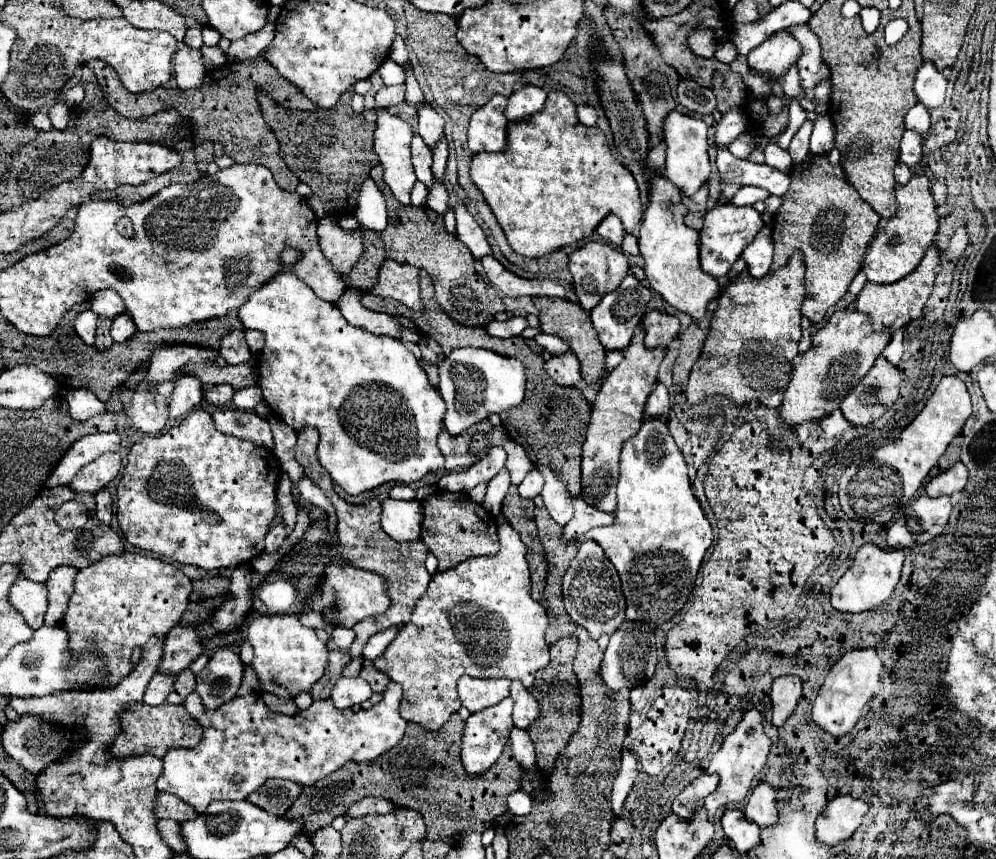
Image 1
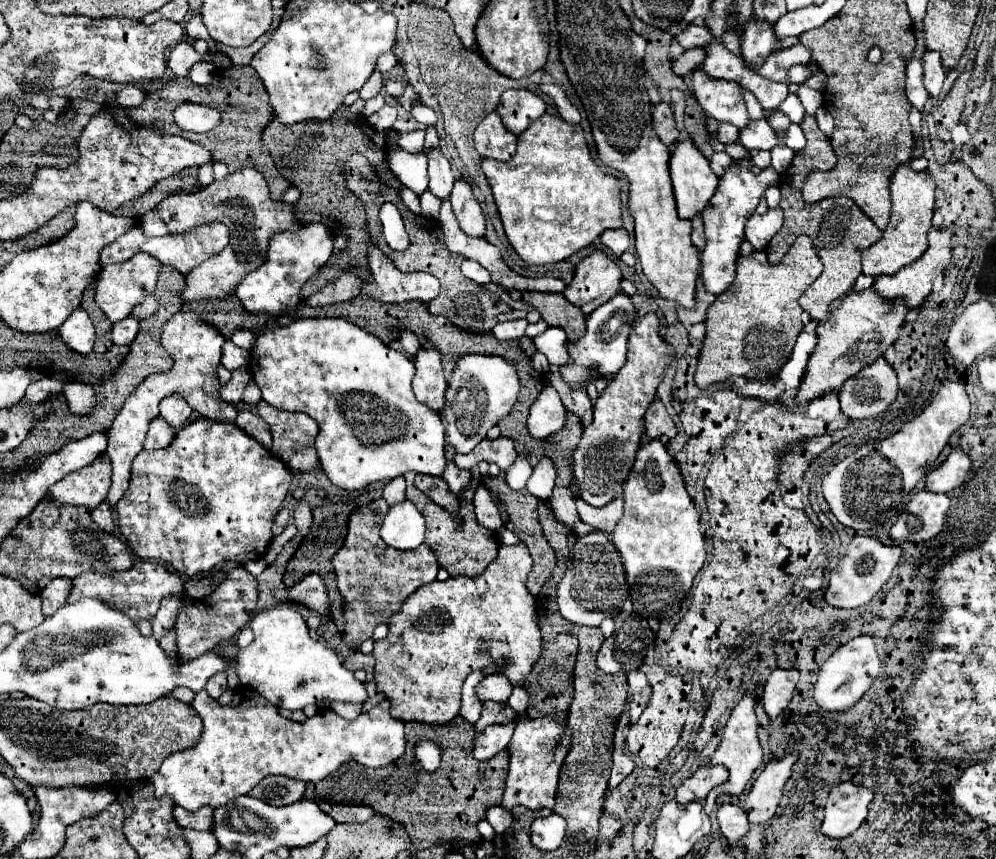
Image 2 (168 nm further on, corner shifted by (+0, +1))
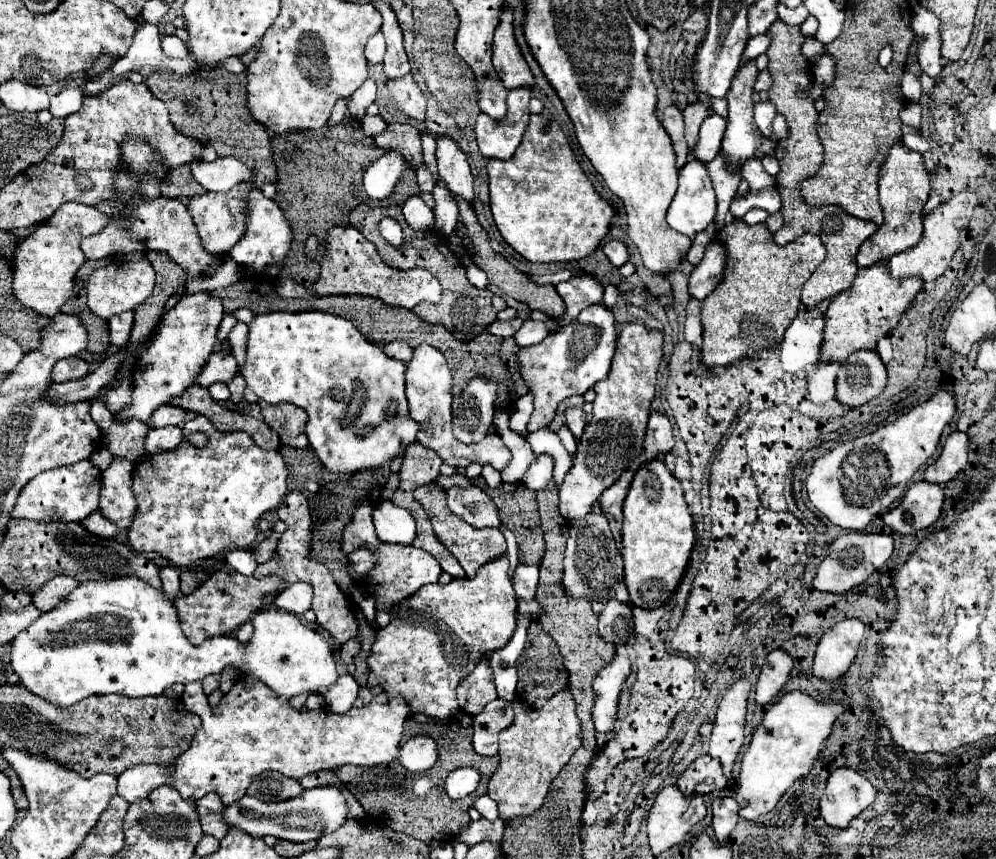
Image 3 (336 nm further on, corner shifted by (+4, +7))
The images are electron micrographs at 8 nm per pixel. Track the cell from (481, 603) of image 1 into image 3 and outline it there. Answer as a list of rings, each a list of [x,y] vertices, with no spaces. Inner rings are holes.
[[[502,554],[500,558],[494,558],[492,562],[480,566],[474,578],[452,580],[446,586],[428,584],[412,594],[412,598],[404,598],[404,602],[398,602],[390,610],[390,624],[378,630],[376,642],[372,644],[368,660],[368,686],[382,686],[388,698],[402,696],[414,714],[426,714],[432,718],[456,716],[460,712],[460,706],[456,702],[456,686],[476,668],[476,662],[480,662],[486,652],[504,646],[516,630],[516,600],[508,570],[508,554]]]

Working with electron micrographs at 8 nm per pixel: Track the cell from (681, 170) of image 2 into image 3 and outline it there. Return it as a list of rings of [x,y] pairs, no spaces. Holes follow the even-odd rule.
[[[690,156],[686,166],[678,170],[678,190],[668,208],[666,220],[674,230],[694,238],[696,232],[708,228],[708,224],[714,222],[714,216],[716,216],[716,194],[714,194],[712,180],[708,176],[708,168],[704,162],[696,162],[696,158]]]

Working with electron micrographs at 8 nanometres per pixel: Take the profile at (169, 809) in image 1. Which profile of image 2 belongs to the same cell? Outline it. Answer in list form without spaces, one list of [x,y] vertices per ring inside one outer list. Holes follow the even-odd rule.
[[[180,806],[174,808],[174,816],[176,816],[176,822],[182,826],[182,828],[192,828],[192,830],[204,830],[204,832],[210,832],[212,830],[212,814],[214,814],[214,808],[210,806],[204,806],[204,808],[198,808],[196,812],[188,812]]]

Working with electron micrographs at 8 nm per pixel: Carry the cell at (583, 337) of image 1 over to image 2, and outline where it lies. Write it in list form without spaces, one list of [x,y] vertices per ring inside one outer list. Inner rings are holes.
[[[506,290],[510,298],[522,300],[524,304],[530,304],[536,308],[548,326],[558,326],[568,334],[568,340],[576,340],[576,336],[584,334],[586,318],[574,304],[568,304],[564,300],[564,294],[558,292],[518,292],[518,290]]]

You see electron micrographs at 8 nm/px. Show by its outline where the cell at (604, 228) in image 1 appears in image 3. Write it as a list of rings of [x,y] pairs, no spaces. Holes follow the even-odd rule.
[[[618,240],[606,242],[606,244],[602,246],[602,250],[604,250],[604,254],[608,256],[608,260],[610,260],[614,266],[622,266],[624,262],[628,262],[628,250],[626,250],[626,246],[624,246],[622,242],[618,242]]]

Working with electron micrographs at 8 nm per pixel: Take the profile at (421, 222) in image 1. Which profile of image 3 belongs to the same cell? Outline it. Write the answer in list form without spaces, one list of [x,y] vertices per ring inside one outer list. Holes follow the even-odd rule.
[[[358,204],[352,212],[350,212],[350,224],[354,228],[358,228],[366,240],[370,240],[378,254],[382,256],[382,260],[392,266],[392,268],[398,268],[398,270],[408,270],[408,268],[426,268],[428,272],[432,272],[440,284],[442,284],[442,300],[438,304],[418,304],[412,308],[412,312],[416,316],[420,316],[422,320],[430,322],[430,324],[444,324],[452,334],[454,338],[458,340],[472,340],[474,336],[478,336],[486,326],[490,326],[494,320],[496,320],[496,314],[500,310],[506,308],[506,302],[496,296],[492,290],[478,290],[476,286],[472,286],[466,278],[466,270],[464,270],[464,264],[460,258],[456,258],[456,254],[448,254],[448,240],[444,236],[432,236],[430,232],[416,232],[412,230],[404,216],[402,216],[402,210],[400,206],[390,206],[390,208],[372,208],[368,204]],[[386,216],[394,216],[400,224],[402,224],[402,230],[406,234],[406,244],[402,244],[400,248],[394,248],[390,244],[384,242],[384,238],[380,236],[378,232],[378,222]]]

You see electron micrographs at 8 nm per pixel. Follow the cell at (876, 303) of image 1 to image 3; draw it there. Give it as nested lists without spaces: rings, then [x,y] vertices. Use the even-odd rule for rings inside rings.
[[[960,192],[958,196],[948,200],[946,204],[940,204],[934,212],[926,214],[922,240],[914,248],[900,252],[900,254],[894,254],[888,260],[888,270],[890,270],[892,278],[920,278],[922,282],[932,282],[940,274],[944,274],[944,270],[948,268],[948,264],[958,248],[958,234],[962,228],[968,226],[968,220],[972,218],[972,210],[976,204],[978,204],[976,194]]]

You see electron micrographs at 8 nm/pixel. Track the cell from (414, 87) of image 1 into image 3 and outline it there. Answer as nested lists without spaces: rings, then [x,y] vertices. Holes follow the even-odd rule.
[[[422,164],[420,168],[416,168],[416,180],[418,180],[418,186],[424,190],[424,192],[432,192],[432,188],[434,188],[434,176],[432,176],[432,172],[428,170],[428,166],[426,164]]]

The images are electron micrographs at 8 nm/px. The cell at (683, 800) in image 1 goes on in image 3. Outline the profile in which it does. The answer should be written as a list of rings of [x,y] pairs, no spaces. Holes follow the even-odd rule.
[[[712,756],[696,758],[678,778],[676,786],[684,796],[694,794],[712,794],[714,790],[722,790],[728,784],[726,776],[722,774],[720,762]]]

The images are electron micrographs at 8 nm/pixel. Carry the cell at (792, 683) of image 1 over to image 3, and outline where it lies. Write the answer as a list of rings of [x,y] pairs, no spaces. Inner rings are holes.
[[[774,650],[768,654],[766,664],[762,666],[762,672],[760,672],[758,684],[756,684],[758,706],[766,706],[766,704],[774,702],[774,698],[780,694],[782,686],[790,680],[792,666],[794,666],[794,662],[784,650]]]

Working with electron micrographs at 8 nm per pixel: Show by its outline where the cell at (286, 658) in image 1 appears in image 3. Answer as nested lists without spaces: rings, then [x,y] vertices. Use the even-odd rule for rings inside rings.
[[[124,576],[116,580],[90,580],[82,582],[68,594],[54,610],[40,614],[28,628],[24,628],[10,644],[10,668],[22,680],[22,684],[36,696],[48,700],[54,706],[72,706],[92,694],[124,694],[128,698],[160,696],[174,682],[190,684],[208,674],[222,672],[226,666],[234,666],[242,674],[256,676],[278,696],[294,698],[300,694],[326,694],[338,680],[336,660],[322,632],[316,632],[302,624],[296,614],[278,610],[274,606],[260,608],[252,618],[254,634],[248,642],[240,642],[234,636],[214,636],[202,642],[202,646],[190,644],[178,624],[174,604],[136,576]]]

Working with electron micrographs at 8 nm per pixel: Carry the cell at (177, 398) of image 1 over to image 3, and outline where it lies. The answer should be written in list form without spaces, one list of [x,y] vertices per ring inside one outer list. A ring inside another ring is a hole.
[[[168,404],[168,406],[160,406],[160,410],[156,410],[156,414],[150,418],[148,424],[152,424],[152,426],[168,426],[168,424],[180,426],[180,424],[184,424],[186,416],[188,416],[188,412],[184,408]]]

